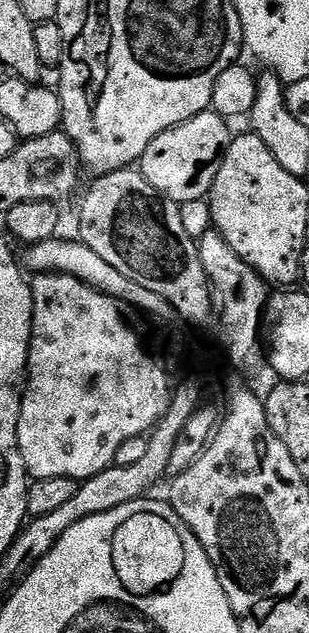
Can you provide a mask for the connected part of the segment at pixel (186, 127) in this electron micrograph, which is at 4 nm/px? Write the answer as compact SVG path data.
M207 111L188 119L175 129L164 131L152 139L152 143L148 143L148 151L144 151L140 162L144 179L152 183L157 193L175 201L179 207L184 203L209 198L210 188L212 183L216 183L220 163L232 140L230 125L231 122L219 113Z

